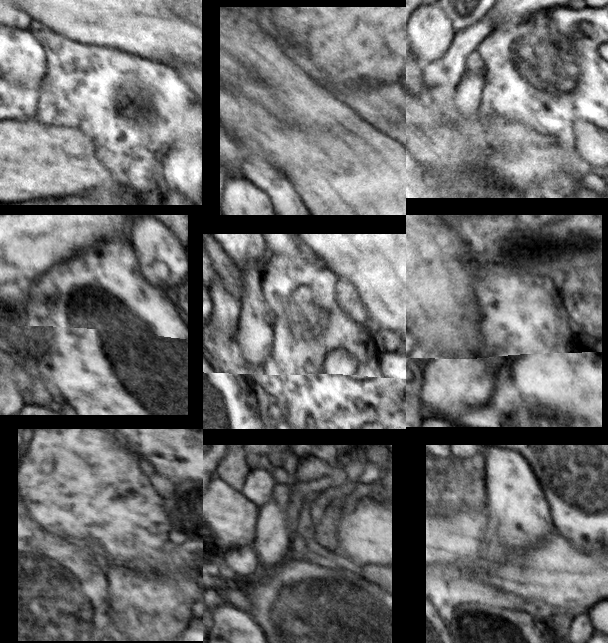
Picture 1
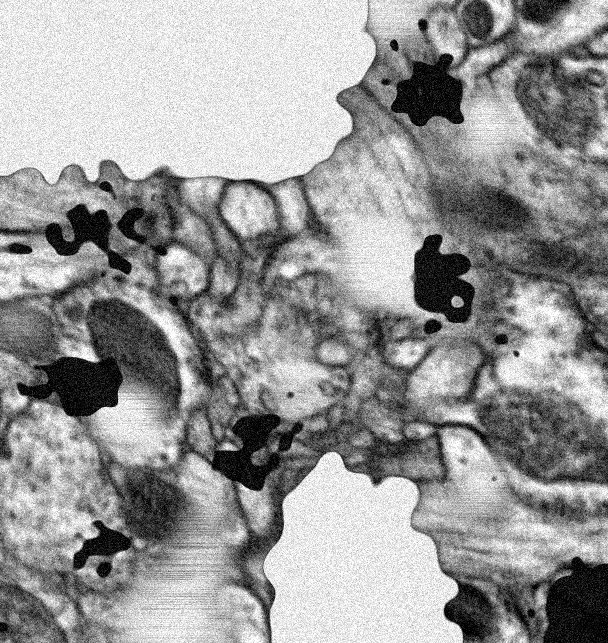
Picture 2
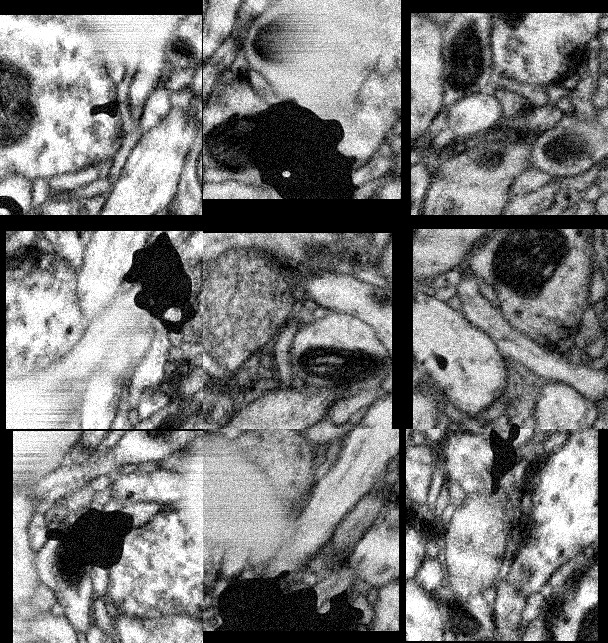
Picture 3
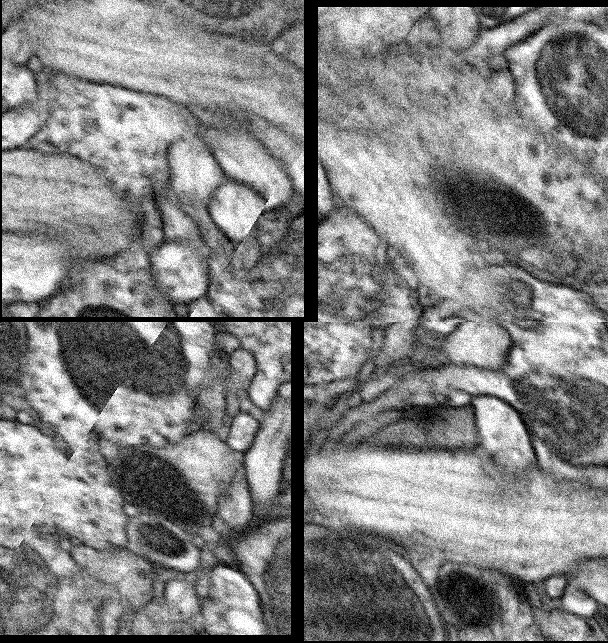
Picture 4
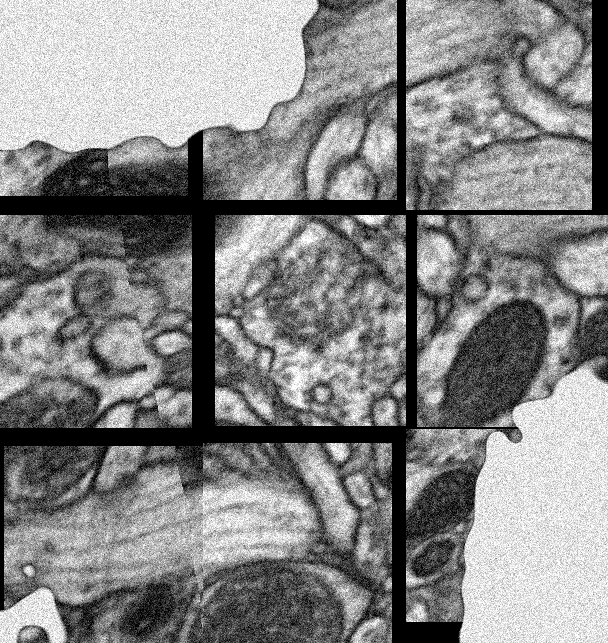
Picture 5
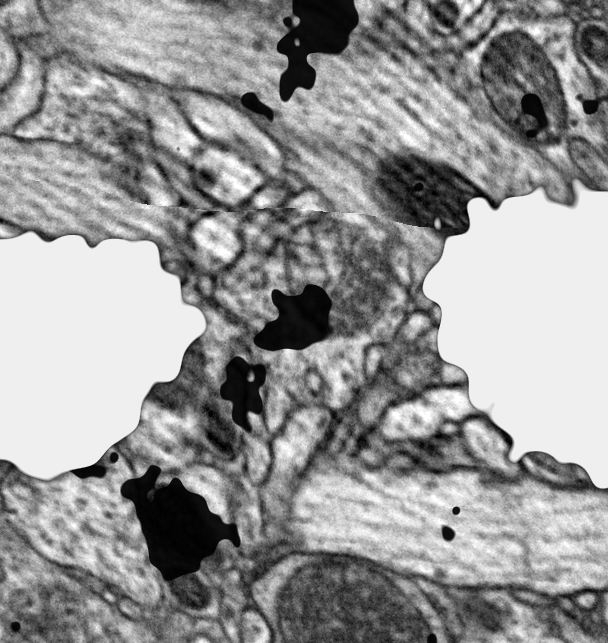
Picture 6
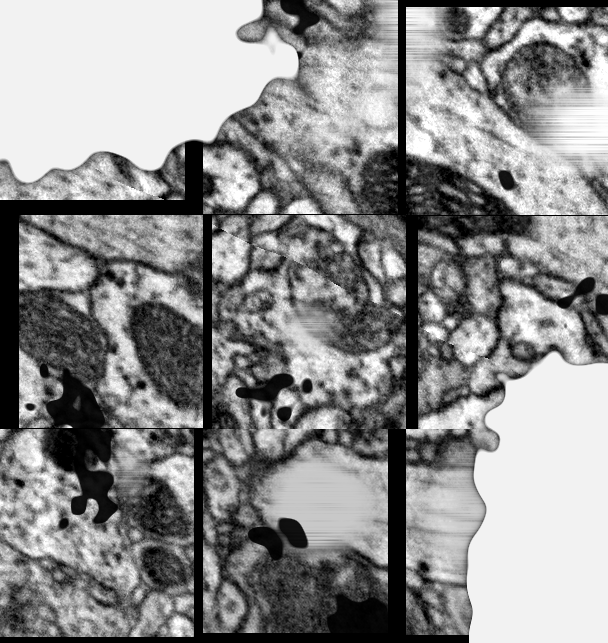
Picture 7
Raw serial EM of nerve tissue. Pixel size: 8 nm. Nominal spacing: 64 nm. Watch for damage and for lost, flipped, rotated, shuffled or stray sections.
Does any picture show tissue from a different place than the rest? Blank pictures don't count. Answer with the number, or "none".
3

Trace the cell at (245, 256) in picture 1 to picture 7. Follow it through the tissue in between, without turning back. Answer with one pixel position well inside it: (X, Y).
(224, 176)

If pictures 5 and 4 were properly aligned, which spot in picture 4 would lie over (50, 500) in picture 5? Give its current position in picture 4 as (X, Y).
(574, 467)

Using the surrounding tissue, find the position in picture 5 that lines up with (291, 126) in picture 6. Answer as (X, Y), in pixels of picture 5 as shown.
(294, 136)

